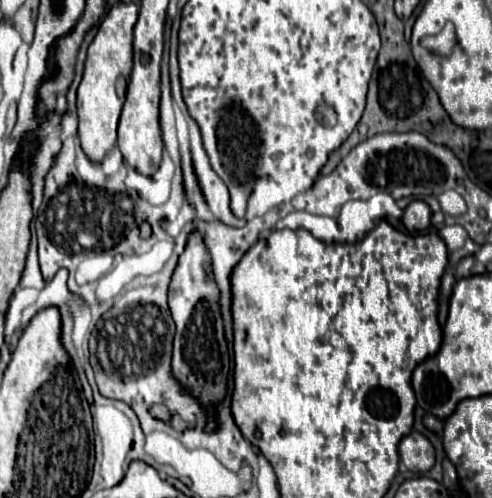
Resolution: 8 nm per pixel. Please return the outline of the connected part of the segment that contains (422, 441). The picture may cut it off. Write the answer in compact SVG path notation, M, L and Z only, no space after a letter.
M416 430L402 438L398 450L400 450L400 460L412 472L428 472L436 462L436 452L432 442Z

